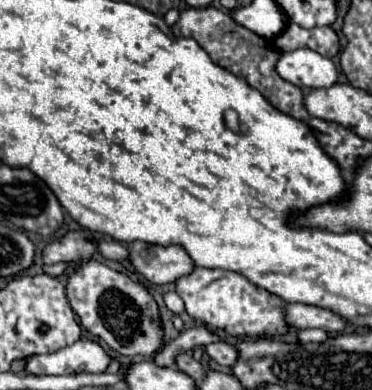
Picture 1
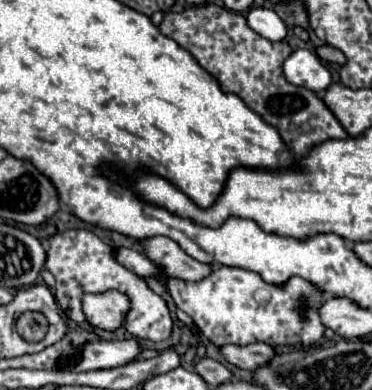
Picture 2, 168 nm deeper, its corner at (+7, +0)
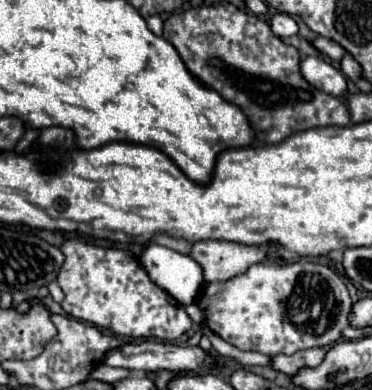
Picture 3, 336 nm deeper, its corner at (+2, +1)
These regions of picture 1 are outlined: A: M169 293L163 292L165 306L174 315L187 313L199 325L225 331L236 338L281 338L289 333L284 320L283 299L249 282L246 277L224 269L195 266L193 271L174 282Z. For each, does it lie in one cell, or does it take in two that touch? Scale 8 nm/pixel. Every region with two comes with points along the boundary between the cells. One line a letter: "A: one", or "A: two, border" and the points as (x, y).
A: two, border (172, 287), (182, 300), (185, 312)

